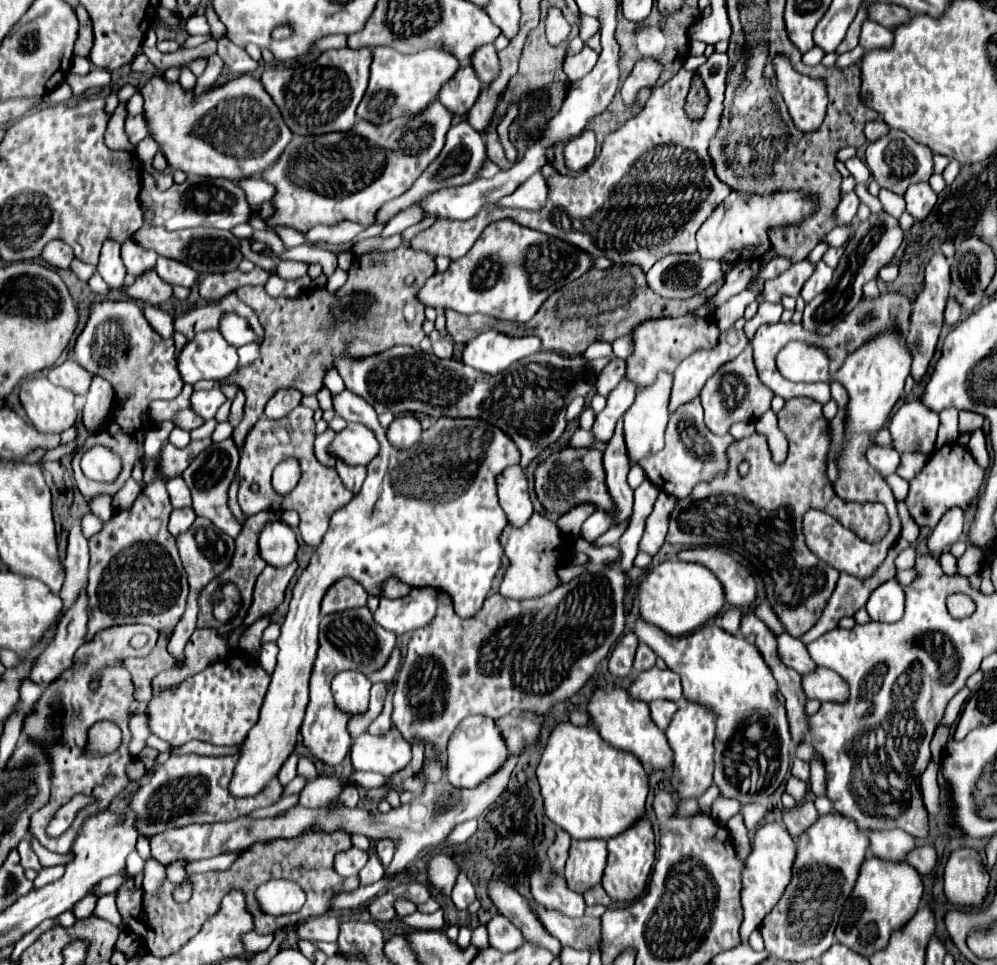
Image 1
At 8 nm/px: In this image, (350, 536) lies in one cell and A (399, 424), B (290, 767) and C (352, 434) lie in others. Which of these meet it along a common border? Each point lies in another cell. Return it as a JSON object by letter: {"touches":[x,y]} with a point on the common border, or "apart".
{"A":{"touches":[401,449]},"B":{"touches":[283,763]},"C":{"touches":[375,434]}}

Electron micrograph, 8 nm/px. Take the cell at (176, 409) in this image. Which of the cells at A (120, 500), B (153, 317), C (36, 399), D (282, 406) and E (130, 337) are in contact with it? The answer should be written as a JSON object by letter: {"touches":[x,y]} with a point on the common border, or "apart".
{"A":"apart","B":"apart","C":"apart","D":"apart","E":{"touches":[164,400]}}

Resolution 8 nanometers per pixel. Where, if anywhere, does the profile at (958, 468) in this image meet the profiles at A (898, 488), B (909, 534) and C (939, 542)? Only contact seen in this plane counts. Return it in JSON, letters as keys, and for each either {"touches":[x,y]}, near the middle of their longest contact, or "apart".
{"A":{"touches":[907,491]},"B":{"touches":[910,514]},"C":{"touches":[946,512]}}

